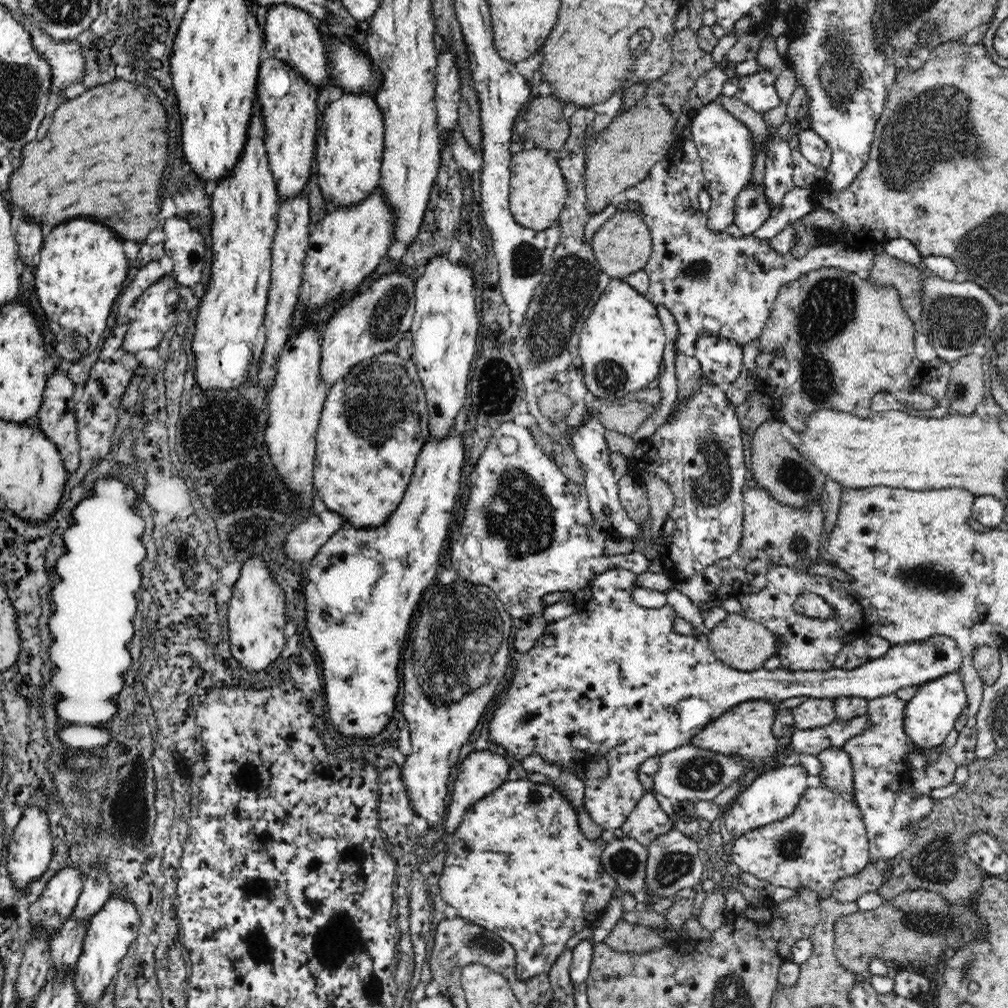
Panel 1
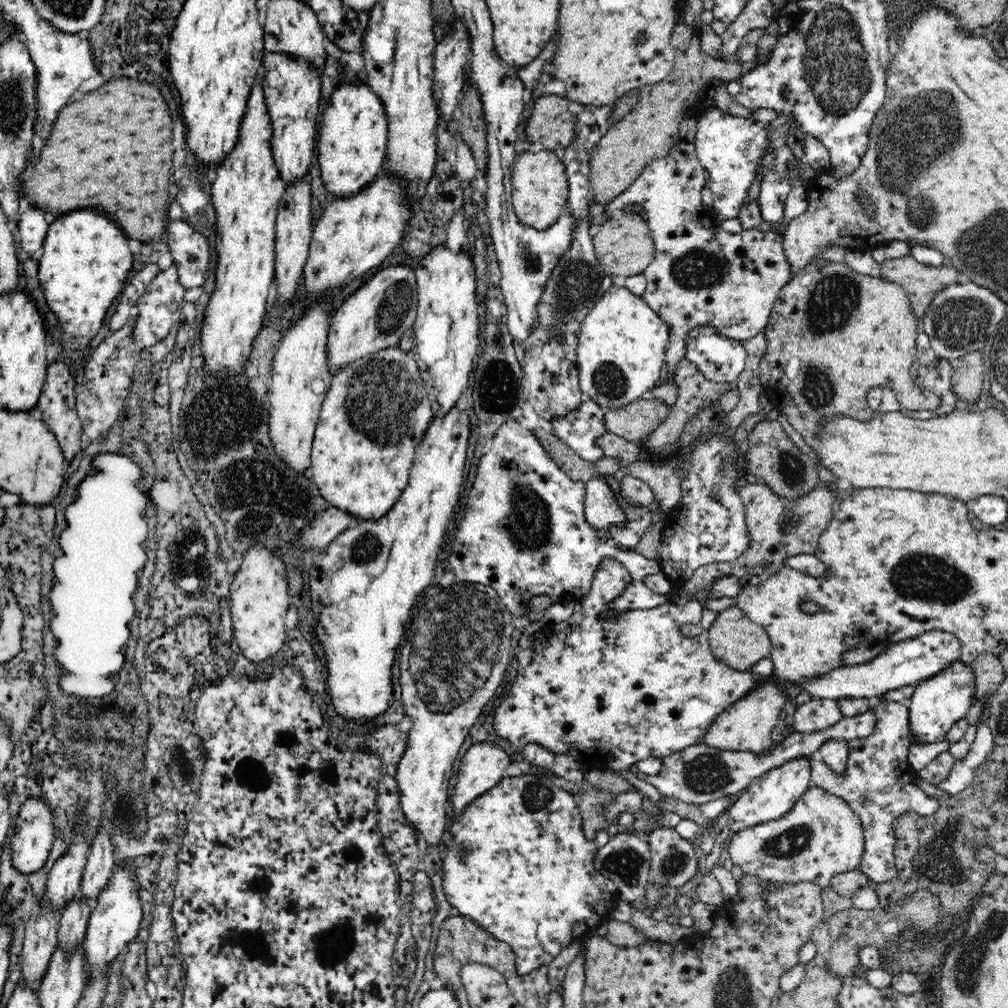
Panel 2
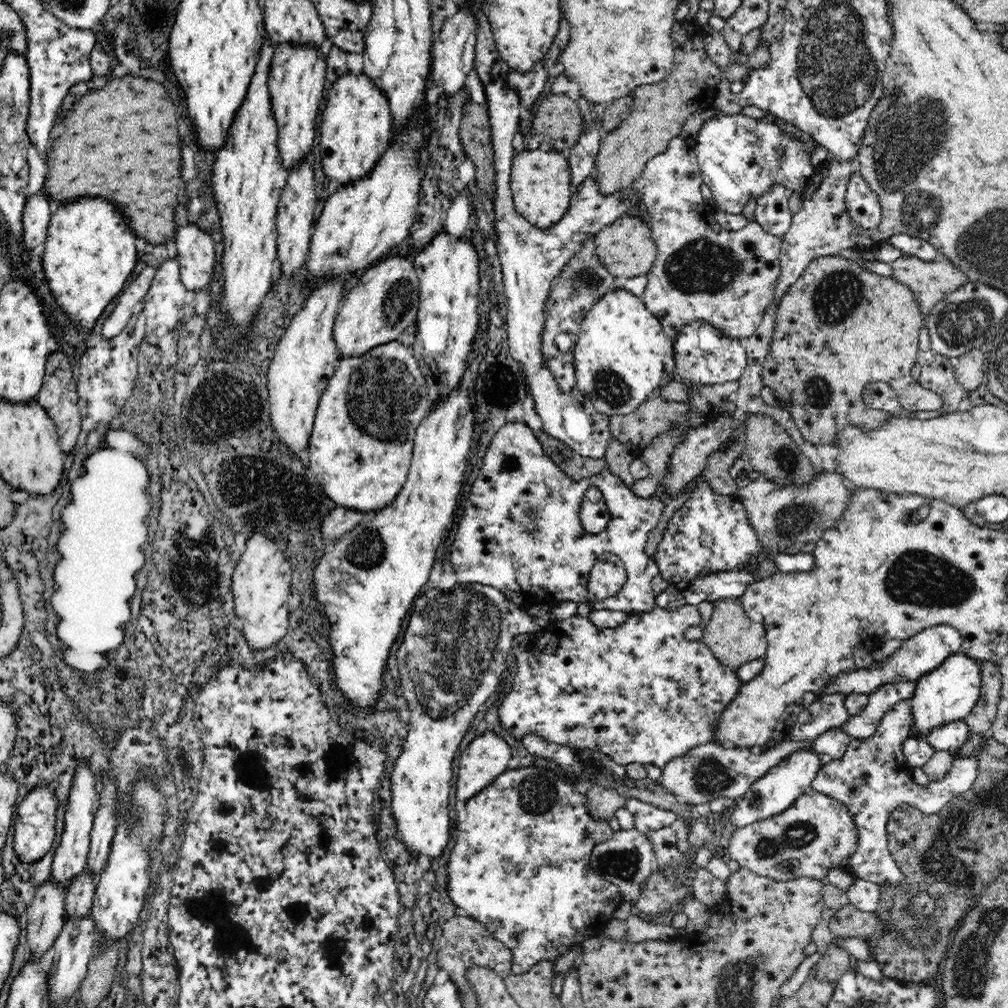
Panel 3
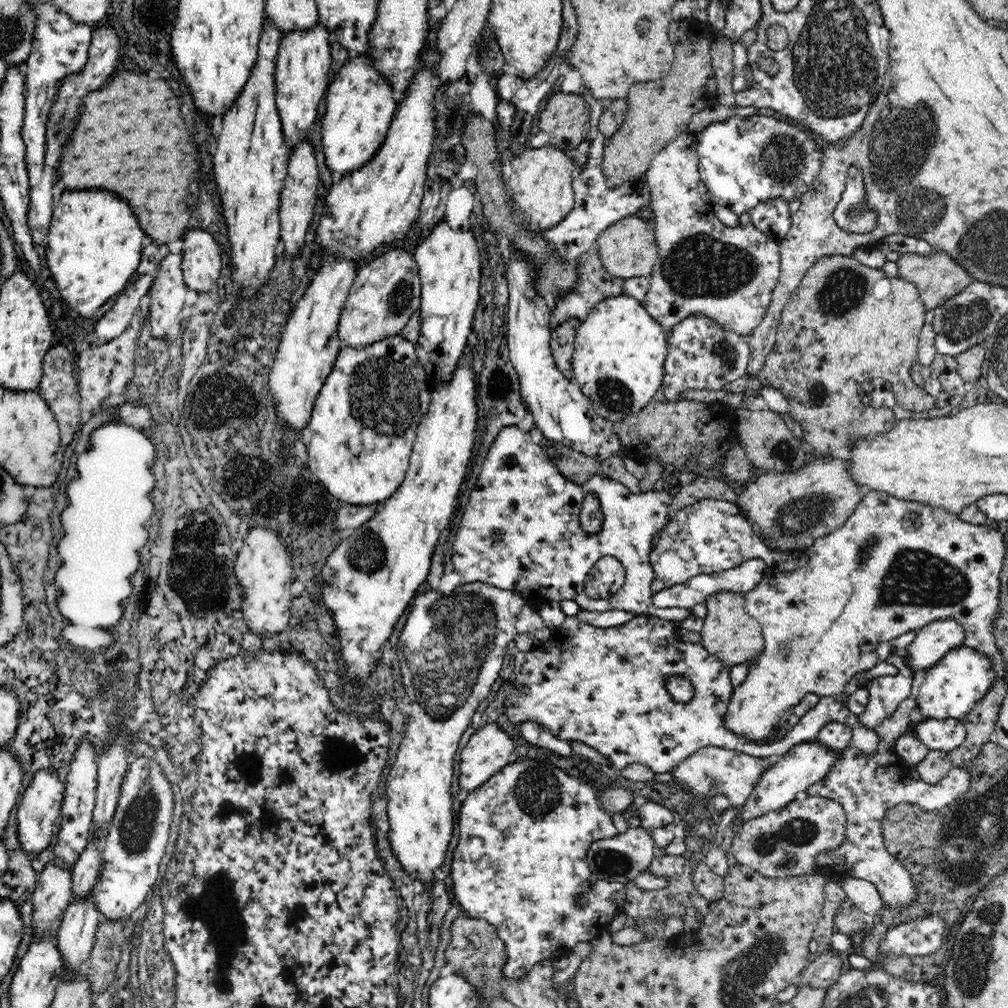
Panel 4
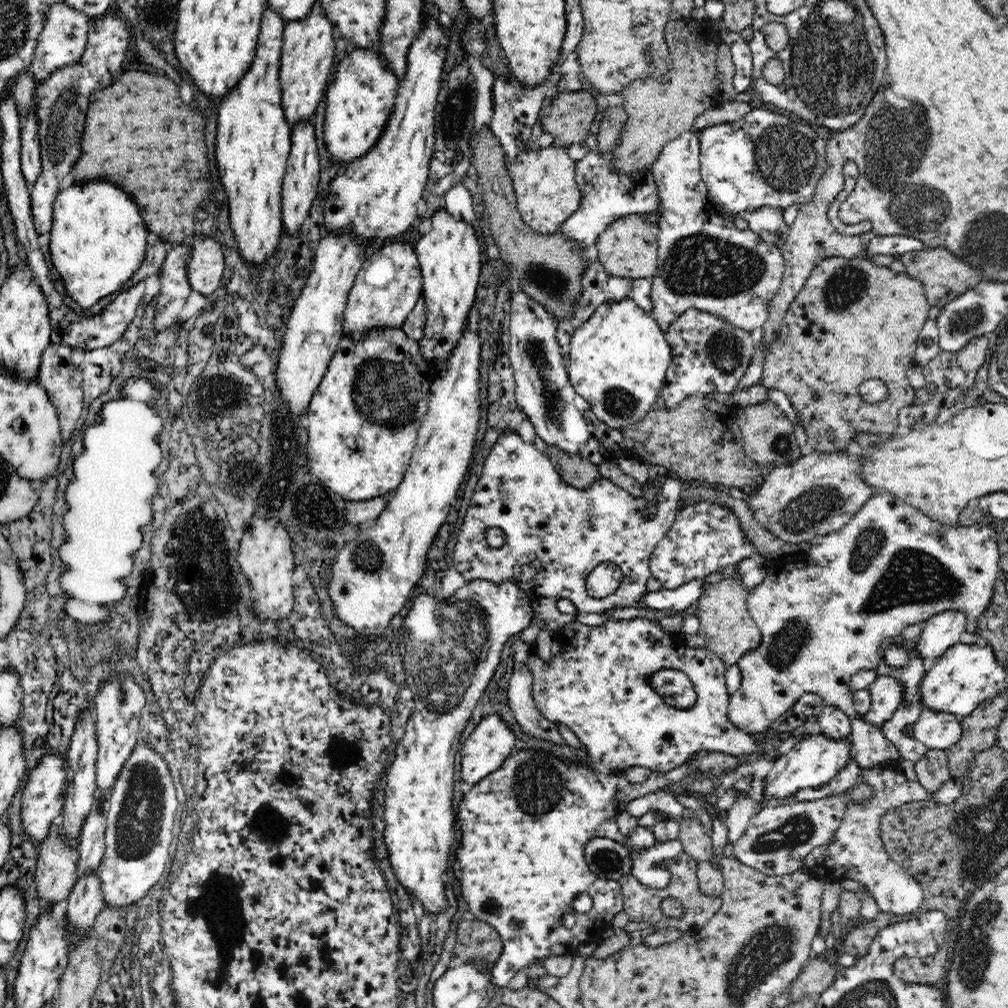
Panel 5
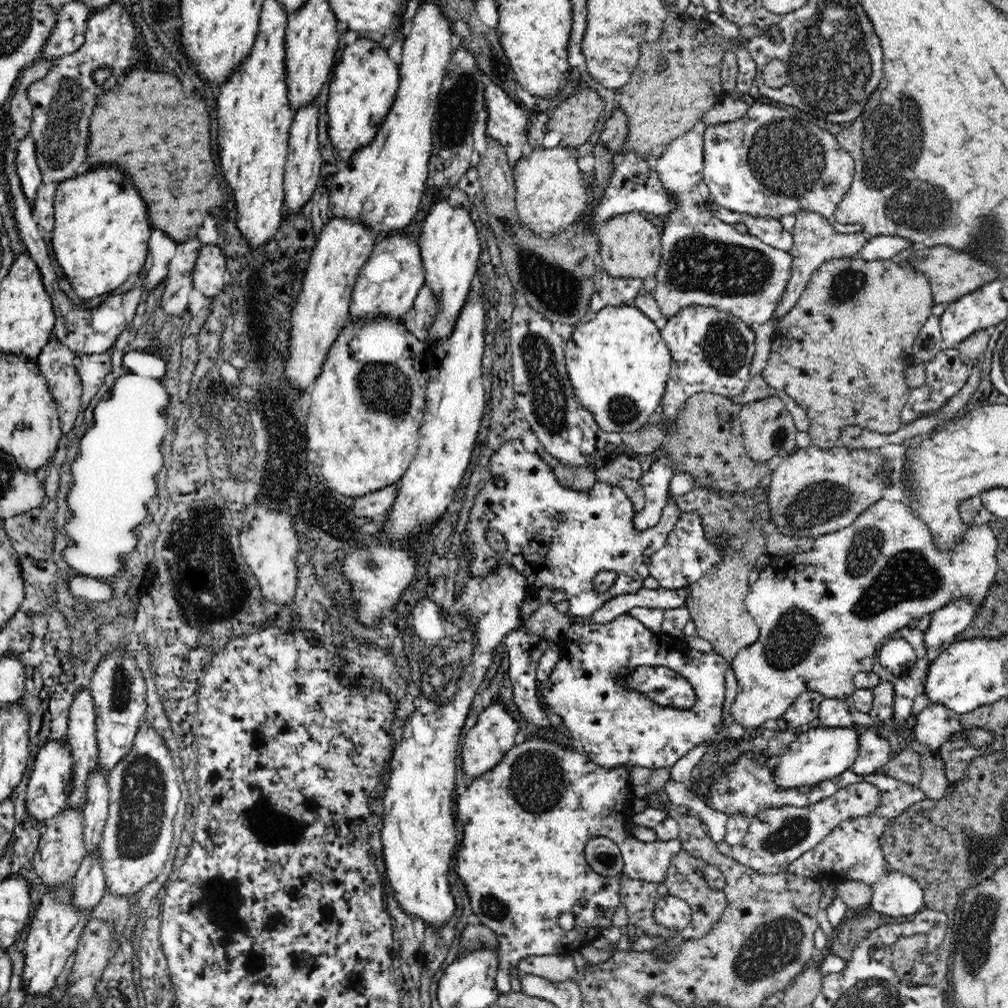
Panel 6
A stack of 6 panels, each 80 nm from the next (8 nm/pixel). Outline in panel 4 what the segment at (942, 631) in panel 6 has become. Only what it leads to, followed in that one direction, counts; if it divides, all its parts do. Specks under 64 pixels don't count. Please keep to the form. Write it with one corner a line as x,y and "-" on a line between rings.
942,619
920,628
916,638
908,646
908,666
912,674
926,671
935,666
948,651
963,645
965,629
956,619

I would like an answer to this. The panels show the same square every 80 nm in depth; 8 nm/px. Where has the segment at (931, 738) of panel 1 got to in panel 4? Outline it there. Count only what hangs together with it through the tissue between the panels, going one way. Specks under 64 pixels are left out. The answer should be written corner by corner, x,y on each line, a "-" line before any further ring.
960,645
948,651
934,667
925,671
925,678
918,690
918,708
936,719
963,719
984,698
989,684
998,674
992,669
992,661
986,655

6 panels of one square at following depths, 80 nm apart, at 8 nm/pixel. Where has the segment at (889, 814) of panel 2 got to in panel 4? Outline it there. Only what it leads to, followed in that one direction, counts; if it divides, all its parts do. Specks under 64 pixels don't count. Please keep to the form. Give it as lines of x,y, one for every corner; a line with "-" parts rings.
906,697
892,712
875,728
879,737
877,751
866,757
854,746
842,750
832,770
825,774
824,780
816,782
808,788
810,796
828,797
838,801
847,815
847,844
840,850
826,852
816,856
820,874
826,876
852,877
867,880
877,886
883,904
888,908
912,906
919,899
910,874
906,867
896,860
883,842
883,818
888,810
902,802
917,804
924,810
940,810
954,802
969,789
970,773
968,768
953,769
938,784
926,784
922,780
914,780
909,776
910,767
894,749
895,740
902,734
909,734
911,712
916,706
913,697

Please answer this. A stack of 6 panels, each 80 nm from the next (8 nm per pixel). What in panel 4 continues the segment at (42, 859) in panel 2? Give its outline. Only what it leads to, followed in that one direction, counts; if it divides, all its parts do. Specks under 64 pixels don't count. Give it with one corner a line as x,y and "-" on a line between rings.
58,770
36,772
32,782
24,789
19,799
18,810
16,810
18,841
20,847
30,856
36,856
46,850
54,839
54,820
61,813
66,790
65,782
60,779
60,775
55,774
56,771

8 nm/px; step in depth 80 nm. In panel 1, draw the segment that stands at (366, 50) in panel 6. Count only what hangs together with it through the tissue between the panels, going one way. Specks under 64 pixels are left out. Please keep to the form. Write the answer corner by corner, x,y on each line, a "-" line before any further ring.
340,96
325,107
320,136
316,139
315,160
318,163
318,182
328,211
338,207
354,207
362,203
379,186
380,168
385,148
382,111
372,96

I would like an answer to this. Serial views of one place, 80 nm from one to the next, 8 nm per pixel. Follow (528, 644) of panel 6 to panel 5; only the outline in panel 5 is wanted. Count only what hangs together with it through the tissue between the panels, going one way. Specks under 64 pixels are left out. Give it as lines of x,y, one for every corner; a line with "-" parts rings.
517,635
512,636
513,653
513,673
509,680
509,689
507,690
508,702
520,724
524,734
547,740
560,746
566,744
558,728
548,722
540,711
536,710
536,703
532,700
532,673
528,667
524,667
524,660
528,654
536,652
535,645
526,646

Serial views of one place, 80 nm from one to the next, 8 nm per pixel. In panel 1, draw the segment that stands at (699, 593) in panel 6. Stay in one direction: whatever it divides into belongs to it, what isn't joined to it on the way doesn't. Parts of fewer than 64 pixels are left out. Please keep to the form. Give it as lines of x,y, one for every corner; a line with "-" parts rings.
728,613
724,621
714,628
707,637
714,656
742,672
750,672
763,667
765,661
777,654
776,639
762,624
750,620
740,613

